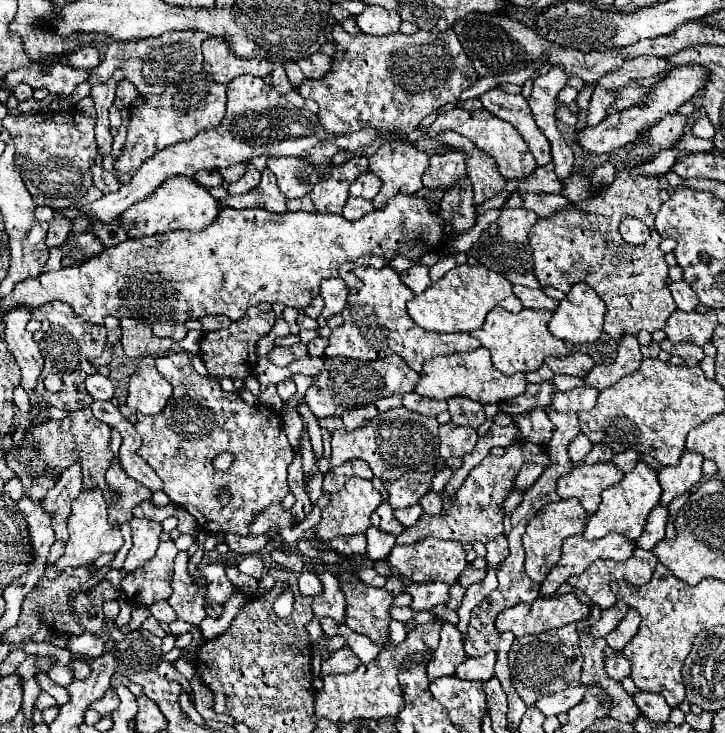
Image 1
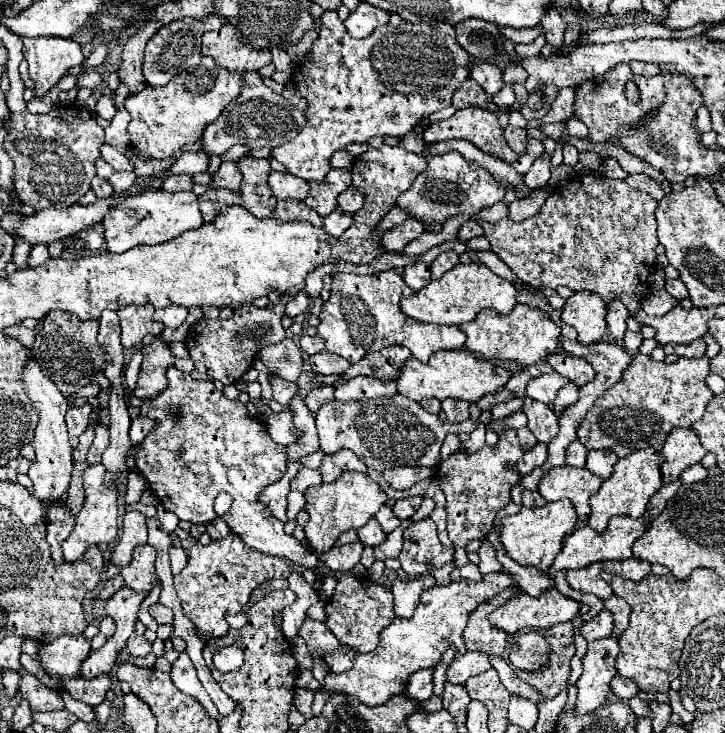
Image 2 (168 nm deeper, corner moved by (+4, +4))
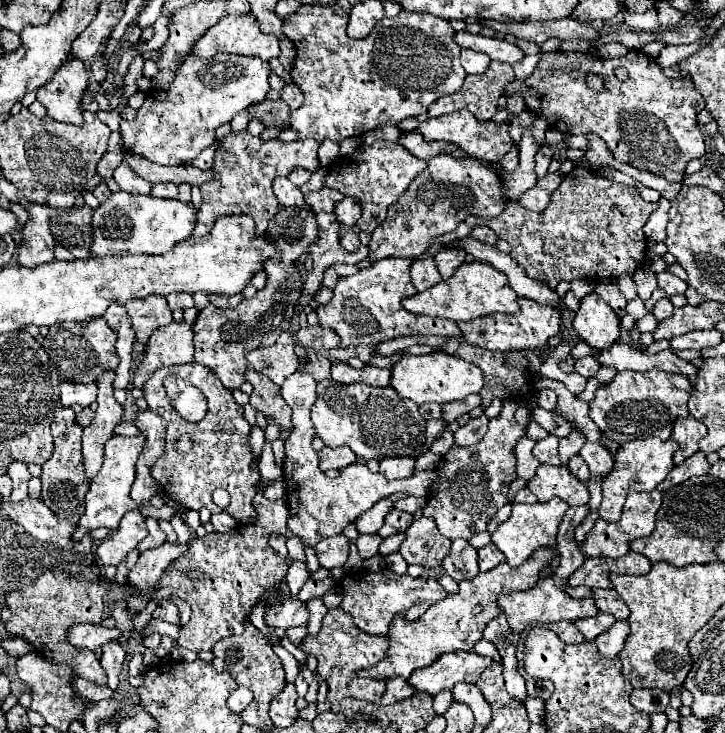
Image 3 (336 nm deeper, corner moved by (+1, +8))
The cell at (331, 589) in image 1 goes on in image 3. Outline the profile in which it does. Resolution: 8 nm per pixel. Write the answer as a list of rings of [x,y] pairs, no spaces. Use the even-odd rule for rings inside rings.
[[[191,362],[171,368],[159,368],[143,386],[145,400],[153,412],[163,416],[167,420],[167,436],[165,436],[165,454],[157,458],[157,462],[151,466],[151,476],[163,486],[165,494],[169,494],[179,504],[201,510],[209,508],[211,512],[221,512],[219,506],[211,500],[211,494],[215,488],[225,488],[231,494],[231,504],[225,508],[229,516],[233,516],[237,522],[257,520],[257,512],[253,508],[253,496],[257,494],[253,484],[259,480],[259,468],[253,462],[253,454],[249,450],[249,422],[243,416],[243,408],[233,400],[233,394],[215,378],[215,374],[205,368],[203,364]],[[165,372],[175,372],[177,376],[189,380],[193,386],[197,386],[209,402],[209,412],[199,422],[187,422],[183,420],[175,410],[165,408]],[[181,434],[189,434],[191,438],[191,454],[175,454],[175,442]]]

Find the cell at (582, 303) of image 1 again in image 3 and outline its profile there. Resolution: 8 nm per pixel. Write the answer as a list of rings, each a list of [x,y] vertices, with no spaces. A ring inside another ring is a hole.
[[[593,292],[581,300],[581,308],[573,318],[573,328],[589,346],[605,350],[619,340],[621,320],[613,308]]]

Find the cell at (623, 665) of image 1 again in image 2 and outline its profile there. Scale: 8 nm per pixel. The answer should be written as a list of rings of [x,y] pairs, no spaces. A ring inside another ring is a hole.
[[[620,674],[612,678],[610,688],[612,688],[612,692],[614,692],[618,698],[622,698],[622,700],[628,700],[628,698],[636,696],[636,692],[638,692],[638,686],[636,686],[632,680],[628,680],[628,678],[620,676]]]

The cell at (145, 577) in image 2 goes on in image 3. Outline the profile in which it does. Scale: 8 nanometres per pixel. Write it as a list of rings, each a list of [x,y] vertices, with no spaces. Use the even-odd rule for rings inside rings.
[[[147,516],[145,518],[145,526],[147,526],[147,538],[143,540],[143,542],[139,542],[139,552],[145,552],[145,550],[151,550],[151,548],[157,548],[157,546],[161,546],[163,542],[165,542],[165,532],[159,528],[159,524],[157,524],[157,520],[155,518],[151,518],[151,516]]]

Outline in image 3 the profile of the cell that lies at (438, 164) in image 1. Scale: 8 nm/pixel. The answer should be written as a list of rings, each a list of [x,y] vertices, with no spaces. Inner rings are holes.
[[[437,154],[427,160],[425,172],[409,184],[407,192],[389,206],[387,218],[371,234],[367,258],[373,262],[389,256],[417,260],[429,250],[435,236],[453,232],[465,216],[473,214],[481,218],[495,218],[505,210],[505,204],[507,198],[503,194],[501,180],[491,164],[473,156],[457,160],[449,154]]]

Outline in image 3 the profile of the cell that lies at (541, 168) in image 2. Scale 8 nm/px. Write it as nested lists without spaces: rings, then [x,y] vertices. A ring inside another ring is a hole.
[[[543,144],[543,146],[539,148],[537,156],[535,156],[535,172],[537,172],[539,178],[543,178],[543,176],[547,174],[547,168],[549,168],[551,158],[553,158],[553,148],[547,146],[547,144]]]

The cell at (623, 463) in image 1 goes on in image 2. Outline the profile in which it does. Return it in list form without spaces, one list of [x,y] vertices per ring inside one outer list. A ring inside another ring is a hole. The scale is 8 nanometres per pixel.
[[[590,450],[588,452],[588,458],[586,458],[586,468],[590,472],[594,472],[596,476],[600,478],[608,478],[614,470],[614,464],[618,462],[620,458],[612,452],[612,450]]]

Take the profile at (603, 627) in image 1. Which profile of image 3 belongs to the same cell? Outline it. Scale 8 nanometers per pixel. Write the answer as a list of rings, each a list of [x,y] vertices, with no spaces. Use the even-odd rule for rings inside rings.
[[[599,612],[593,618],[581,618],[575,622],[575,626],[581,630],[581,634],[585,636],[585,640],[595,640],[599,634],[603,634],[611,624],[615,622],[615,618],[611,618],[611,614],[603,614]]]

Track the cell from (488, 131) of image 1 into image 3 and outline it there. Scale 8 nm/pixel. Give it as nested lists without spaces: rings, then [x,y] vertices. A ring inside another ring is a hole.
[[[459,110],[459,112],[443,114],[439,118],[429,118],[429,120],[421,122],[417,130],[423,134],[423,138],[427,142],[435,142],[435,140],[451,142],[451,144],[459,146],[463,152],[467,152],[469,156],[477,156],[477,158],[487,160],[487,162],[499,162],[513,146],[507,124],[497,124],[497,122],[491,122],[491,120],[481,124],[481,122],[475,120],[475,116],[469,110]]]

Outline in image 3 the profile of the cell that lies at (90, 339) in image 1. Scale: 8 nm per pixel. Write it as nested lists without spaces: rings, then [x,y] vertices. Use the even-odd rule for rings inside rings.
[[[103,318],[91,322],[55,324],[47,332],[43,348],[51,358],[51,366],[55,366],[63,382],[75,382],[75,384],[95,382],[95,376],[99,376],[105,370],[113,370],[119,364],[119,356],[115,350],[115,332],[107,326]]]

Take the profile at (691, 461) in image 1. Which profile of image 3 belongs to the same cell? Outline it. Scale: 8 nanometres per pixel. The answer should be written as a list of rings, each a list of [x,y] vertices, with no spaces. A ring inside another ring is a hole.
[[[693,416],[677,418],[677,420],[675,420],[673,434],[671,434],[671,438],[679,442],[679,450],[677,450],[675,456],[673,456],[675,464],[685,462],[687,458],[691,458],[691,456],[699,450],[697,442],[703,438],[705,432],[707,432],[707,430],[705,430],[703,422],[699,422],[699,420],[693,418]]]

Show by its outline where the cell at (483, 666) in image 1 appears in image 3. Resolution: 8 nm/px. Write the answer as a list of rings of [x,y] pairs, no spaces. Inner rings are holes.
[[[475,652],[443,654],[431,666],[415,670],[407,682],[415,692],[435,696],[441,690],[451,690],[459,682],[475,682],[489,664],[491,658],[483,658]]]

